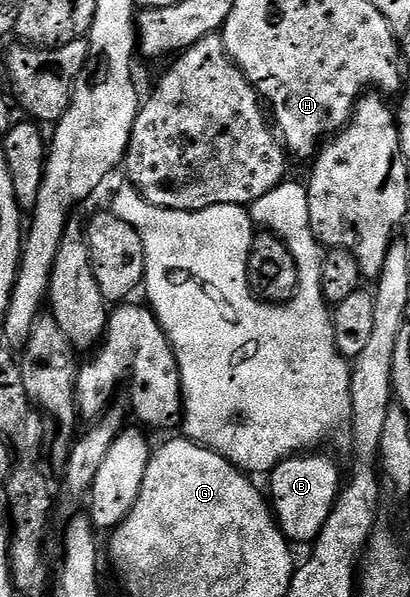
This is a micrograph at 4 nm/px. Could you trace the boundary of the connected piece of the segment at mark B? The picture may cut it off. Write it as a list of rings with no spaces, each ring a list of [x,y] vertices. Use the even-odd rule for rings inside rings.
[[[305,451],[288,457],[266,477],[266,493],[274,520],[285,539],[297,546],[316,542],[322,527],[326,527],[326,519],[330,519],[330,511],[334,511],[336,496],[342,488],[342,473],[340,477],[335,463],[320,452],[324,451]]]

